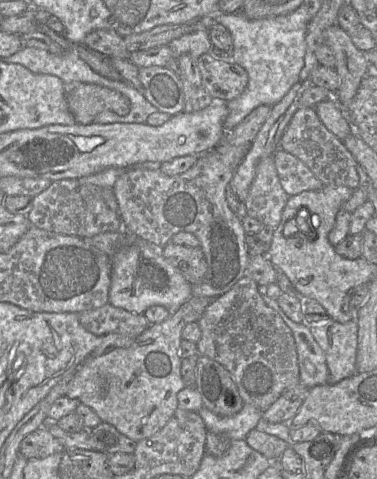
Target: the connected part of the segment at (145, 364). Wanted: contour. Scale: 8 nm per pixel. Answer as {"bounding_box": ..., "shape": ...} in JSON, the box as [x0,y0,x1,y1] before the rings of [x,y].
{"bounding_box":[66,296,214,442],"shape":[[[192,296],[175,313],[163,322],[149,325],[129,347],[120,347],[97,357],[87,357],[69,380],[66,396],[78,399],[93,409],[103,422],[116,427],[122,434],[138,442],[159,431],[178,408],[178,392],[185,387],[181,376],[180,343],[183,328],[197,322],[214,300],[210,297]]]}

